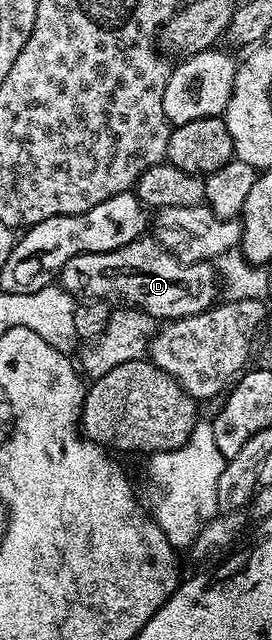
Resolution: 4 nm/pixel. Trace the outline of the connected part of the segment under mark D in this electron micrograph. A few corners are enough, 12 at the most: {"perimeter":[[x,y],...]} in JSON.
{"perimeter":[[156,240],[75,255],[60,288],[165,323],[212,309],[216,268]]}

